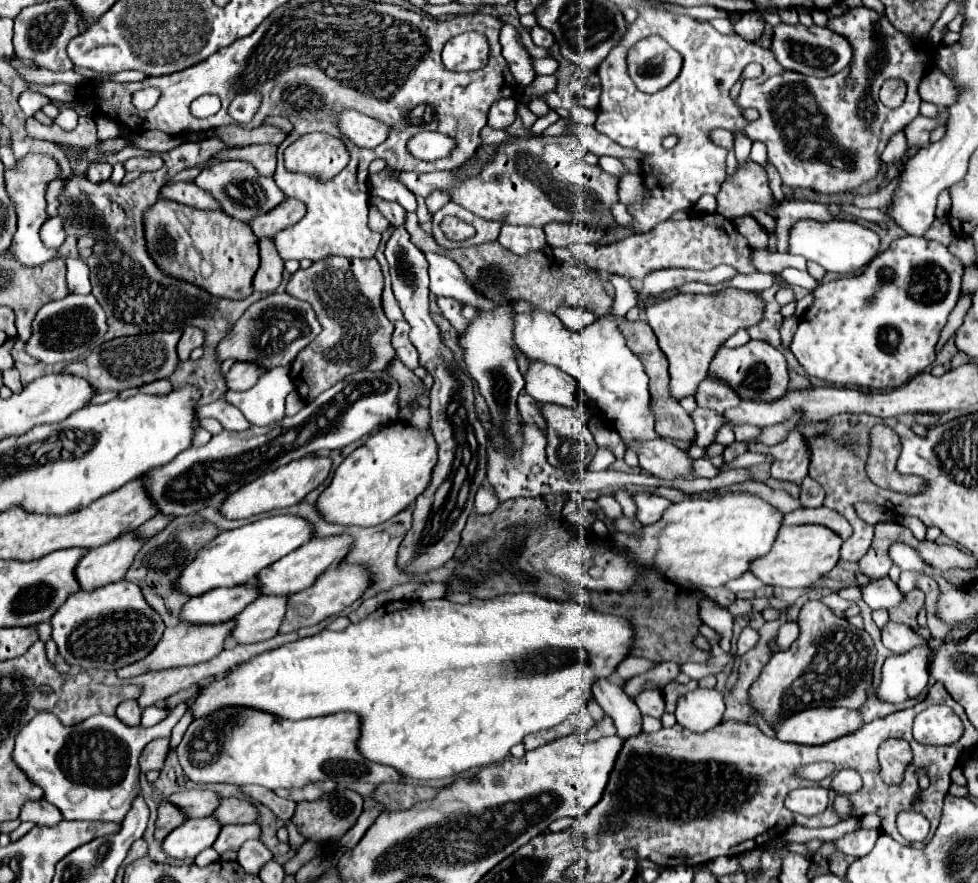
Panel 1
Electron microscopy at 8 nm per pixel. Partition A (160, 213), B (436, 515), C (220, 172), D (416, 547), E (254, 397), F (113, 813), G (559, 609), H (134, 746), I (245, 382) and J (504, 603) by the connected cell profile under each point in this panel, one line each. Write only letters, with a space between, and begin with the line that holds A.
A
B D
C
E
F H
G J
I

